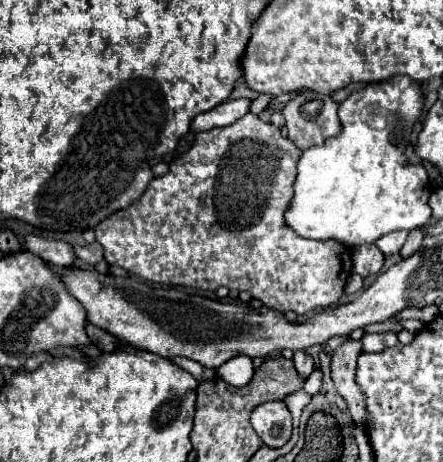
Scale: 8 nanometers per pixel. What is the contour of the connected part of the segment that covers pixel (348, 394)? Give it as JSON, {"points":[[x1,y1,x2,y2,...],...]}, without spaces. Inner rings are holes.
{"points":[[349,341,341,345,335,351,333,361,331,361,331,377,333,377,335,389,349,403,349,411,355,423,361,429,365,429,365,397,361,395,361,387,357,387,357,381,355,381,359,355,361,355,361,341]]}

